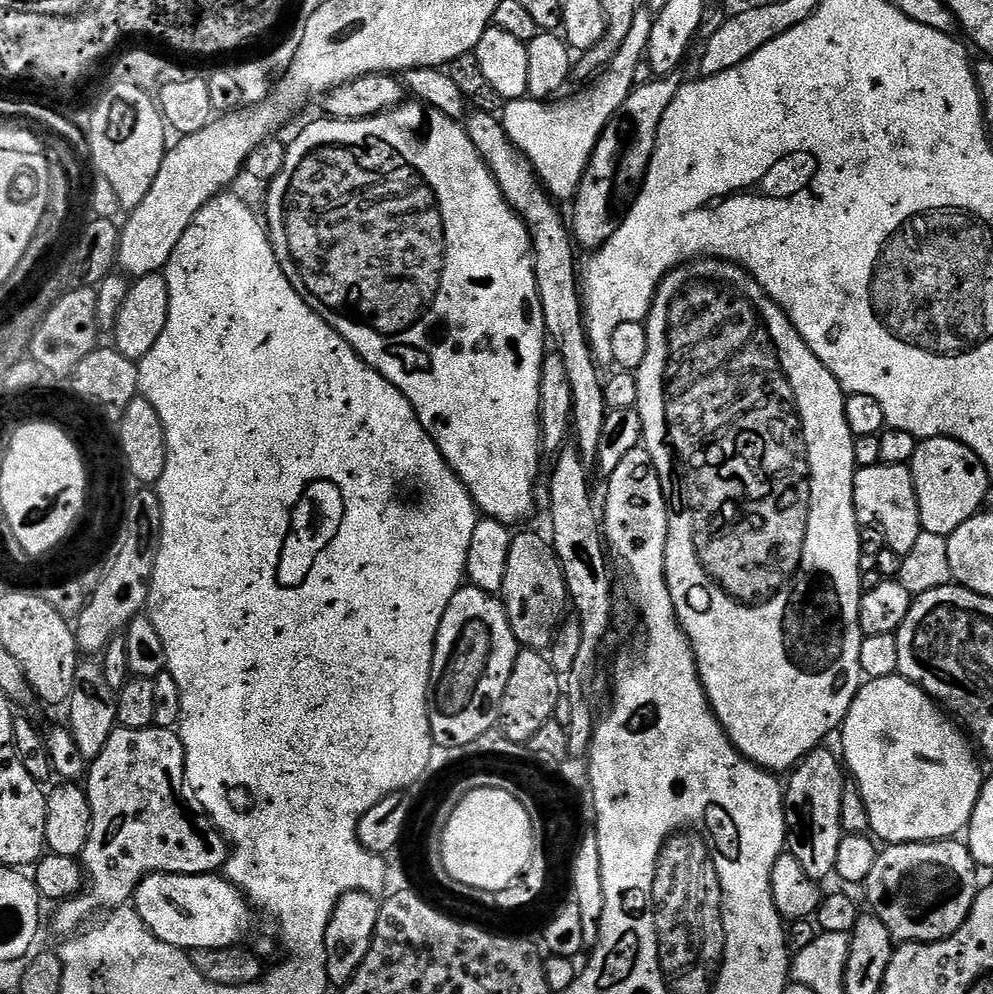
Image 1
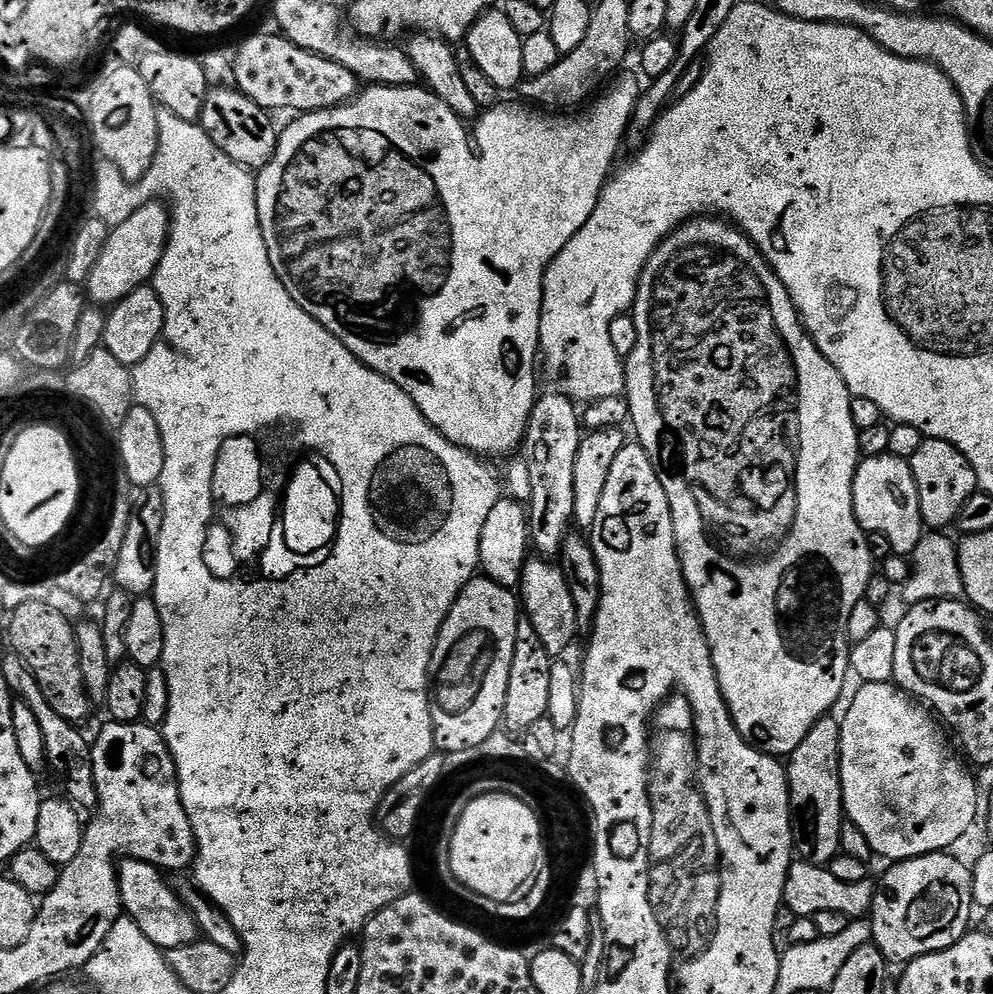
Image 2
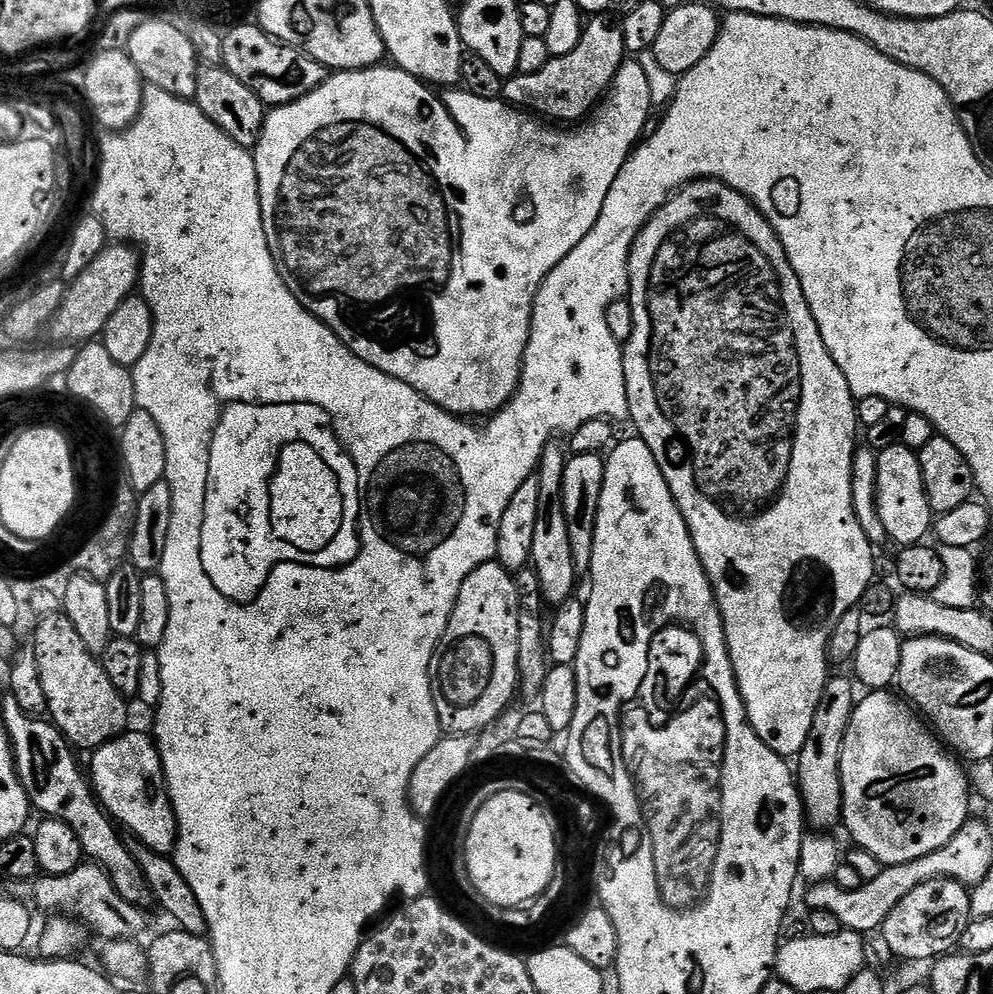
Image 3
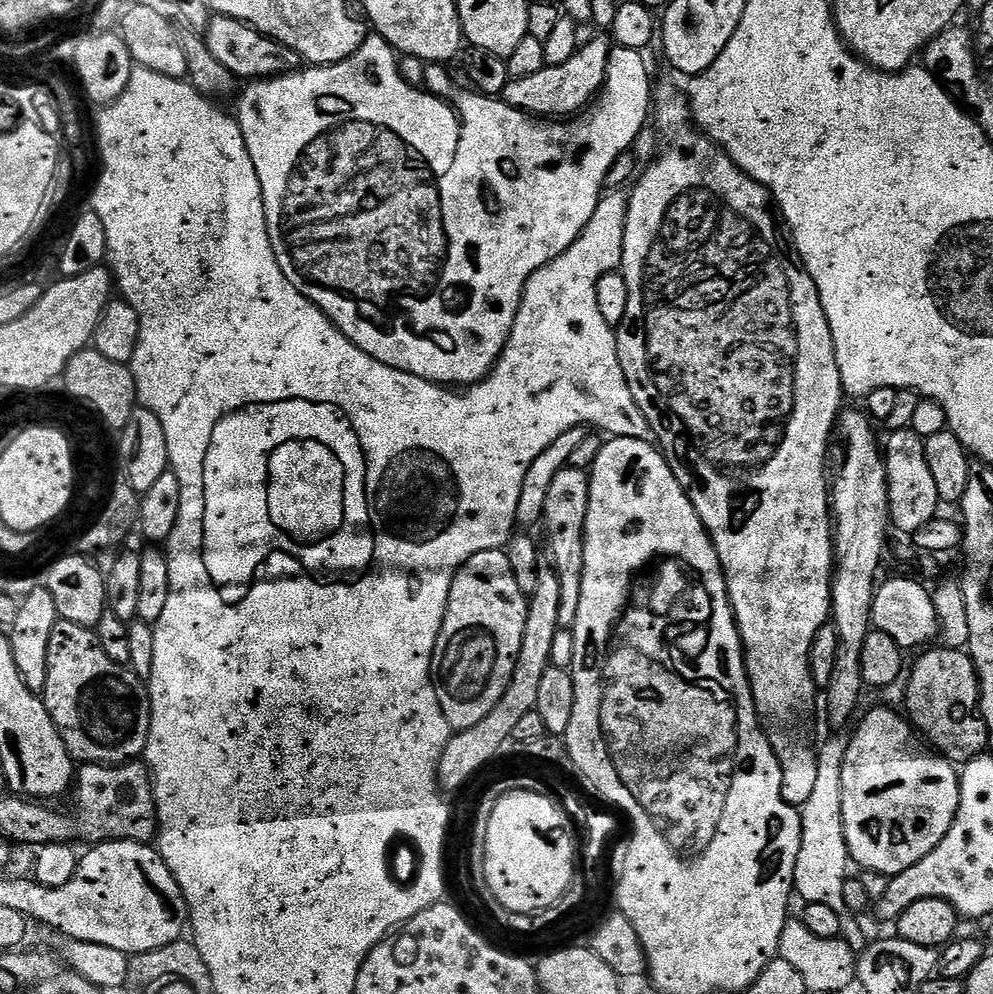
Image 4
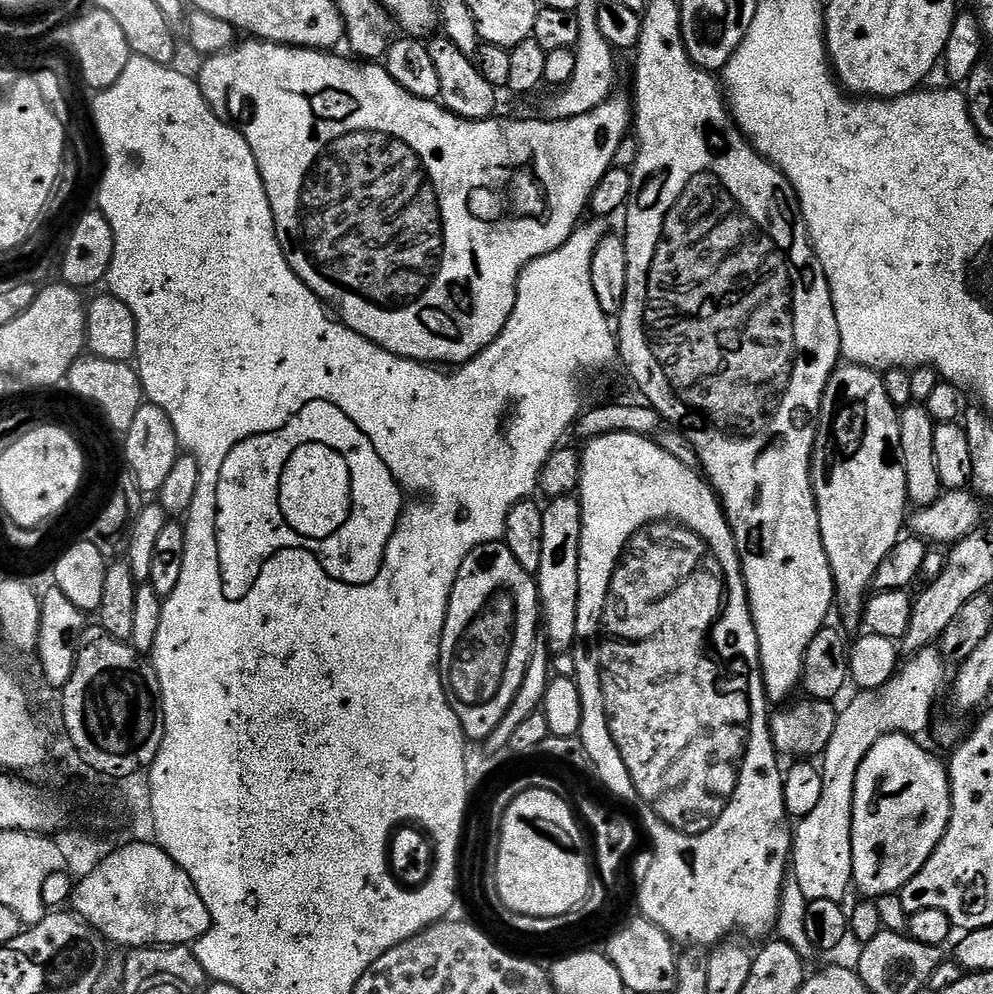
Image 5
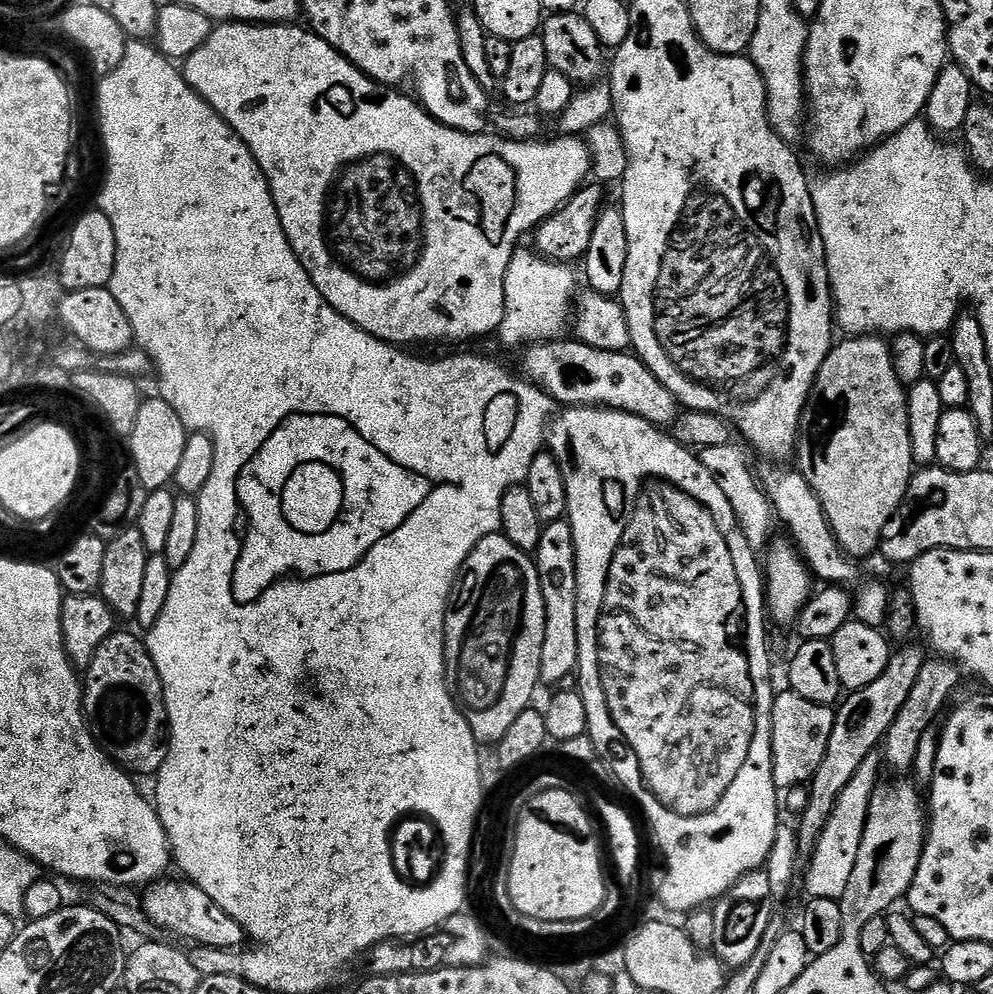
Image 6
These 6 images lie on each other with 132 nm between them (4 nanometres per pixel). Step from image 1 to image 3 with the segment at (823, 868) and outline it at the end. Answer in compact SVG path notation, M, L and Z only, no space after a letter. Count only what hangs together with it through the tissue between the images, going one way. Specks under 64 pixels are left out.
M829 675L822 690L822 698L818 698L818 710L814 710L814 722L806 737L806 746L802 746L799 756L794 760L794 775L798 781L800 800L804 804L804 814L807 823L811 827L813 824L816 830L832 830L828 828L841 823L844 811L844 791L840 781L842 742L846 738L846 730L858 699L857 685L853 677L848 676Z

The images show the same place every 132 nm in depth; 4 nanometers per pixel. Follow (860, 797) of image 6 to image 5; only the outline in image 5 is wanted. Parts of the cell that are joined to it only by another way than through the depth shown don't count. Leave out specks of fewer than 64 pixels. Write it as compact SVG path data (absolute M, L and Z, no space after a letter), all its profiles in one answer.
M939 647L924 648L921 652L911 653L899 665L898 670L892 675L892 680L886 682L880 688L871 690L860 690L856 697L848 705L839 709L837 724L830 737L830 742L824 748L822 760L824 764L819 765L822 774L822 798L818 801L818 806L810 810L810 814L799 817L795 825L792 838L792 854L790 857L790 872L798 882L798 890L806 899L825 900L826 902L841 902L845 899L848 888L853 887L852 883L852 811L854 810L854 778L858 776L858 766L862 764L862 758L882 738L891 732L902 732L905 734L920 734L933 723L932 706L936 702L940 691L945 691L944 671L946 665L940 656Z

